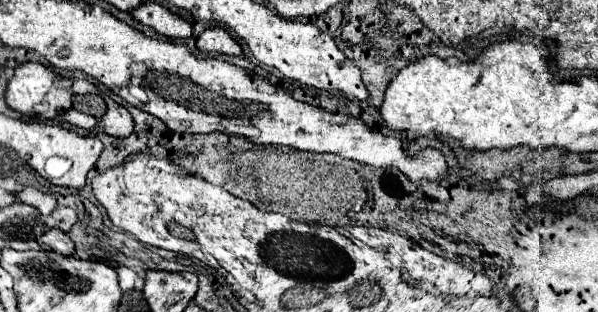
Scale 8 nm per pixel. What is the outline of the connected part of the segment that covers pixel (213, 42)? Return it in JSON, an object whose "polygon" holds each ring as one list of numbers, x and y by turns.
{"polygon":[[206,28,196,38,196,46,202,52,222,52,222,54,242,54,240,44,224,28]]}

